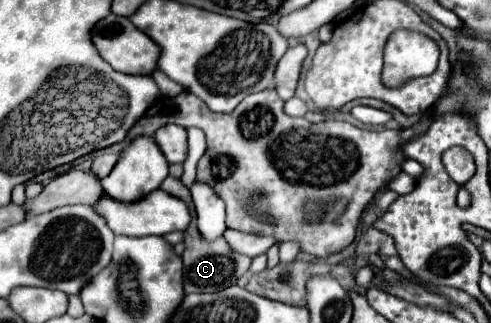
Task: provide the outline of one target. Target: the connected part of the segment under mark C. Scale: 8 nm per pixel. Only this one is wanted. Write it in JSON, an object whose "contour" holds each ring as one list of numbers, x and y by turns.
{"contour":[[194,223,186,229,184,243,186,243,186,251,182,259,184,259,184,291,186,293,212,293,212,291,226,289,234,285,248,271,252,263,250,257,232,251,224,237,218,237,216,241,202,239]]}

